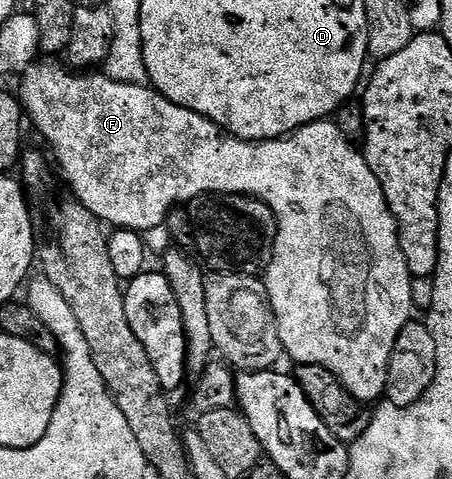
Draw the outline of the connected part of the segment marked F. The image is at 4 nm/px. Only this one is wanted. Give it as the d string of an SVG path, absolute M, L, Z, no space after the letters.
M44 58L44 59L41 59L41 60L40 60L40 61L39 61L39 62L37 62L37 63L35 63L35 64L32 64L32 65L31 65L31 66L29 66L29 67L28 67L28 68L27 68L27 70L26 70L26 71L24 71L24 72L23 72L23 74L22 74L22 75L21 75L21 76L20 76L20 77L19 77L19 80L20 80L20 92L19 92L19 91L18 91L18 99L19 99L19 101L20 101L20 103L21 103L21 105L22 105L22 107L23 107L23 109L24 109L24 111L25 111L25 113L26 113L26 116L27 116L27 119L28 119L28 120L29 120L29 121L30 121L30 124L31 124L31 127L32 127L32 124L33 124L33 126L34 126L34 127L36 127L36 128L37 128L37 130L38 130L38 131L40 131L40 132L41 132L41 134L42 134L42 135L44 135L44 140L45 140L45 142L46 142L46 143L48 143L48 144L49 144L49 146L50 146L50 147L52 147L52 152L53 152L53 153L52 153L52 152L51 152L51 155L52 155L52 156L53 156L53 157L54 157L54 160L55 160L55 156L54 156L54 155L56 155L56 160L57 160L57 161L56 161L56 160L55 160L55 163L56 163L56 164L57 164L57 165L58 165L58 168L59 168L59 164L58 164L58 163L60 163L60 168L61 168L61 170L62 170L62 171L64 171L64 176L65 176L65 178L66 178L66 179L68 179L68 184L69 184L69 186L70 186L70 187L72 187L72 192L71 192L71 195L72 195L72 196L73 196L73 197L75 197L75 199L77 199L77 200L79 200L79 202L80 202L80 204L81 204L81 205L82 205L82 206L86 206L86 210L90 210L90 214L94 214L94 215L95 215L95 216L97 216L97 218L98 218L98 219L99 219L99 220L100 220L100 221L101 221L101 222L103 222L103 223L104 223L104 224L105 224L105 225L108 225L108 226L111 226L111 224L113 224L113 225L112 225L112 226L111 226L111 227L112 227L112 228L113 228L113 229L116 229L116 230L123 230L123 231L126 231L126 232L139 232L139 233L141 233L141 234L143 234L143 233L145 233L145 232L149 232L149 230L151 230L151 228L159 228L159 227L161 227L161 225L163 225L163 222L164 222L164 220L165 220L165 219L166 219L166 218L167 218L167 216L168 216L168 212L169 212L169 211L171 211L171 209L172 209L172 208L175 208L175 207L177 207L177 206L184 206L184 205L187 205L187 203L188 203L188 201L190 201L190 200L192 200L192 199L193 199L193 198L194 198L194 197L196 197L196 196L207 196L207 195L209 195L209 194L227 194L227 195L229 195L229 196L250 196L250 197L252 197L252 199L254 199L254 200L261 200L261 201L262 201L262 203L264 203L264 204L265 204L265 205L266 205L266 206L270 206L270 210L274 210L274 218L275 218L275 219L276 219L276 245L275 245L275 246L274 246L274 250L273 250L273 251L272 251L272 260L271 260L271 262L269 262L269 263L268 263L268 267L267 267L267 269L266 269L266 275L265 275L265 276L264 276L264 277L263 277L263 282L264 282L264 289L265 289L265 290L266 290L266 291L267 291L267 292L268 292L268 301L269 301L269 302L270 302L270 306L271 306L271 307L272 307L272 309L273 309L273 310L274 310L274 314L275 314L275 315L276 315L276 325L277 325L277 326L278 326L278 334L279 334L279 335L280 335L280 341L281 341L281 342L282 342L282 346L283 346L283 347L284 347L284 352L285 352L285 353L286 353L286 356L287 356L287 359L288 359L288 356L289 356L289 358L290 358L290 359L292 359L292 360L296 360L296 361L295 361L295 363L296 363L296 364L297 364L297 365L302 365L302 364L313 364L313 365L314 365L314 366L322 366L322 367L323 367L323 368L325 368L325 369L326 369L326 370L330 370L330 374L334 374L334 378L338 378L338 382L342 382L342 386L346 386L346 390L350 390L350 394L354 394L354 398L358 398L358 399L359 399L359 400L363 400L363 401L365 401L365 402L371 402L371 400L376 400L376 399L377 399L377 400L376 400L376 401L379 401L379 400L380 400L380 399L381 399L381 397L383 397L383 396L384 396L384 391L385 391L385 390L386 390L386 382L387 382L387 381L388 381L388 367L389 367L389 366L390 366L390 354L394 354L394 342L398 342L398 334L402 334L402 330L403 330L403 329L404 329L404 328L405 328L405 327L406 327L406 326L407 326L407 324L408 324L408 323L409 323L409 322L410 322L410 321L411 321L411 320L412 320L412 319L413 319L413 316L414 316L414 309L413 309L413 306L412 306L412 304L411 304L411 282L412 282L412 280L413 280L413 277L412 277L412 275L411 275L411 274L410 274L410 270L409 270L409 269L408 269L408 267L407 267L407 266L406 266L406 254L402 254L402 250L401 250L401 249L400 249L400 228L399 228L399 227L398 227L398 226L397 226L397 224L396 224L396 219L395 219L395 218L394 218L394 214L393 214L393 213L392 213L392 211L391 211L391 210L390 210L390 206L389 206L389 205L388 205L388 203L387 203L387 202L386 202L386 194L382 194L382 186L381 186L381 185L380 185L380 183L379 183L379 182L378 182L378 178L377 178L377 177L376 177L376 175L375 175L375 174L374 174L374 170L370 170L370 166L369 166L369 165L368 165L368 163L367 163L367 162L366 162L366 158L365 158L365 157L364 157L364 153L363 153L363 151L361 151L361 149L360 149L360 148L359 148L359 147L357 147L357 145L354 145L354 144L351 144L351 143L350 143L350 141L348 141L348 139L347 139L347 138L346 138L346 137L345 137L345 136L344 136L344 135L343 135L343 134L342 134L342 130L338 130L338 126L337 126L337 125L336 125L336 124L335 124L335 122L333 122L333 121L332 121L332 120L331 120L331 119L326 119L326 120L316 120L316 121L315 121L315 122L314 122L314 123L312 123L312 124L307 124L307 125L306 125L306 126L302 126L302 127L301 127L301 128L299 128L299 130L298 130L298 131L296 131L296 132L289 132L289 133L288 133L288 135L287 135L287 136L282 136L282 137L280 137L280 139L278 139L278 140L258 140L258 141L255 141L255 140L240 140L240 139L238 139L238 138L237 138L237 136L230 136L230 135L228 135L228 133L227 133L227 132L225 132L225 131L224 131L224 129L223 129L223 128L220 128L220 127L219 127L219 126L218 126L218 125L216 125L216 124L215 124L215 123L214 123L214 122L210 122L210 121L209 121L209 120L208 120L208 119L207 119L207 118L206 118L206 117L204 117L204 116L203 116L203 115L202 115L202 114L198 114L198 113L197 113L197 112L195 112L195 111L194 111L194 110L186 110L186 109L185 109L185 108L183 108L183 107L182 107L182 106L178 106L178 105L177 105L177 104L175 104L175 103L174 103L174 102L170 102L170 101L169 101L169 100L168 100L168 99L167 99L167 98L165 98L165 97L164 97L164 95L162 95L162 94L161 94L161 92L157 92L157 91L156 91L156 89L155 89L155 88L153 88L153 87L151 87L151 86L149 86L149 85L148 85L148 84L126 84L126 83L124 83L124 82L114 82L114 81L113 81L113 80L111 80L111 79L110 79L110 77L108 77L108 76L106 76L106 75L104 75L104 73L103 73L103 71L100 71L100 70L73 70L73 69L72 69L72 68L71 68L71 67L68 67L68 66L65 66L65 65L64 65L64 64L63 64L63 63L61 63L61 64L62 64L62 65L60 65L60 64L55 64L55 62L54 62L54 61L52 61L52 60L55 60L55 59L52 59L52 58Z

